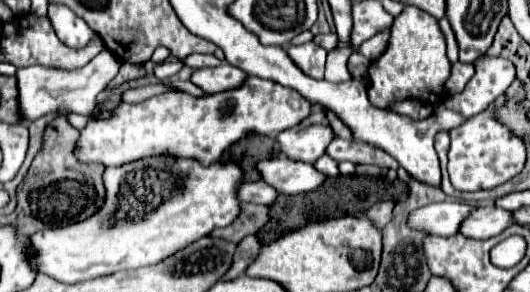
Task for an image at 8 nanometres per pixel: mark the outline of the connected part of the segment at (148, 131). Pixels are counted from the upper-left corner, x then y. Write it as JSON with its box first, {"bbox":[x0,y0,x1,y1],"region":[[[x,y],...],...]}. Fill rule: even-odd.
{"bbox":[76,77,310,167],"region":[[[248,77],[240,89],[208,97],[192,97],[182,91],[172,91],[138,105],[122,103],[114,117],[106,121],[90,119],[80,133],[76,155],[80,161],[98,161],[106,167],[160,153],[192,157],[202,165],[210,165],[244,135],[260,133],[276,137],[280,131],[302,123],[310,111],[310,101],[300,97],[300,93],[260,77]]]}

